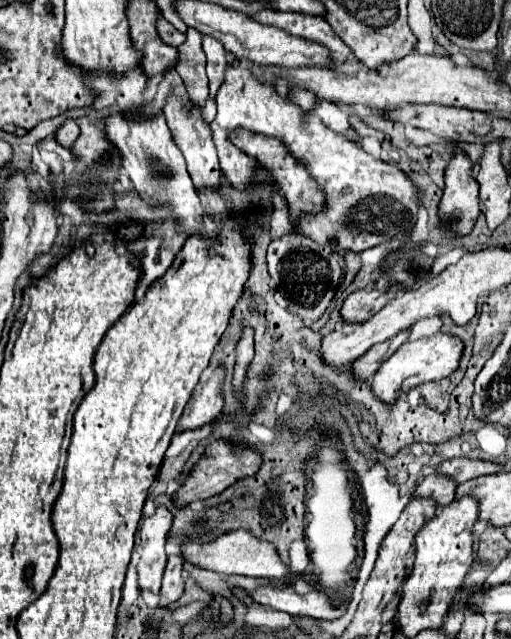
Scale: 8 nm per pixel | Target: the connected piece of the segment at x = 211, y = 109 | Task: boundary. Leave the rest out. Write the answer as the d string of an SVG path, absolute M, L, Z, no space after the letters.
M209 95L204 108L202 109L203 121L207 124L211 124L216 117L217 106L216 100Z

